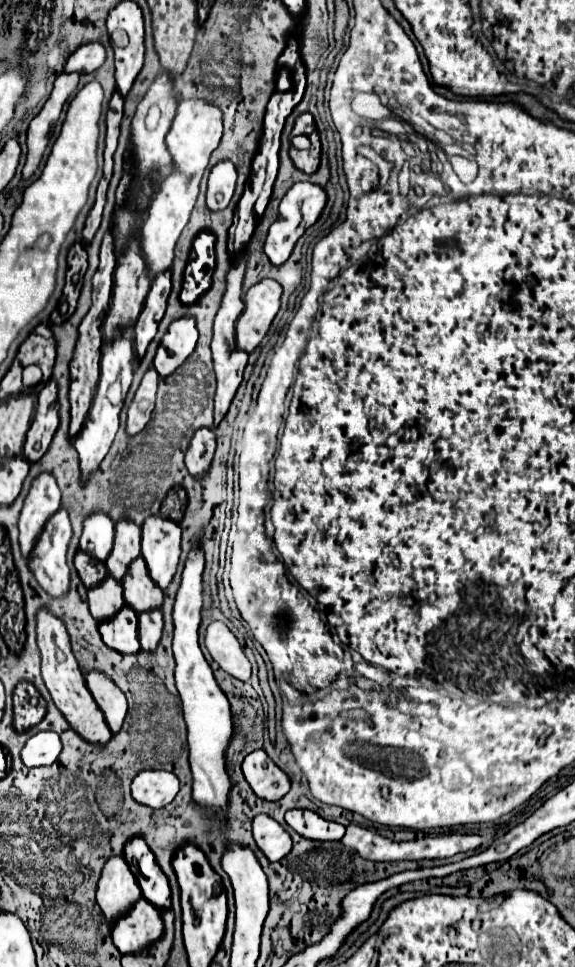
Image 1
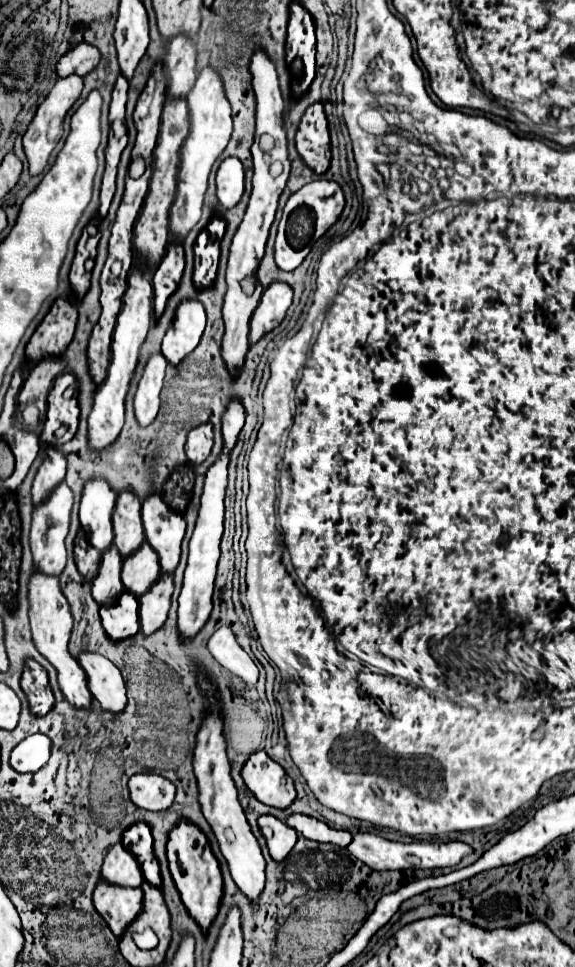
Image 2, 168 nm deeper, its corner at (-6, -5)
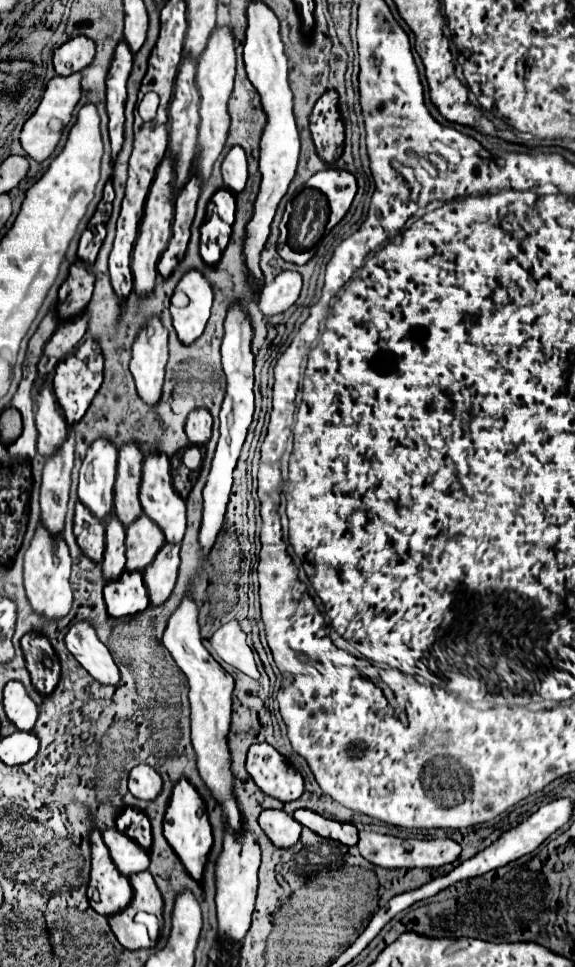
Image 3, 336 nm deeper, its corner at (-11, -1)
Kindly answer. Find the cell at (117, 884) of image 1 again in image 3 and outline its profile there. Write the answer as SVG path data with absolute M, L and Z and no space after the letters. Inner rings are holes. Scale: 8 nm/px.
M112 828L112 830L104 830L102 838L110 850L110 856L116 864L116 868L124 876L148 870L148 866L150 866L148 852L144 848L140 848L134 840L130 840L126 834Z

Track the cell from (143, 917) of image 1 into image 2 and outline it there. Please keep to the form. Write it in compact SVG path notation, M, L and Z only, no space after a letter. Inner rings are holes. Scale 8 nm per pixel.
M99 880L93 892L93 906L107 922L111 932L119 938L125 924L133 922L133 918L141 912L141 890L113 886L105 880Z

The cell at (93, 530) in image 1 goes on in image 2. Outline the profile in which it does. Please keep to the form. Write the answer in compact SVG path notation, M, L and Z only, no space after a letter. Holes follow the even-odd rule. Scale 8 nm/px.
M95 476L85 482L79 520L85 534L89 536L89 542L99 550L105 550L113 542L111 514L113 514L115 500L117 494L105 478Z

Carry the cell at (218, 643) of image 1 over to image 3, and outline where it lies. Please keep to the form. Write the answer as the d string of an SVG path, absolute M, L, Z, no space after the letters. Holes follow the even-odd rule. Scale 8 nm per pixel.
M236 620L220 626L214 632L214 636L210 638L210 644L224 662L228 662L230 666L248 674L250 678L260 680L260 672L258 672L252 648L248 646L246 634L242 632L242 628L238 626Z

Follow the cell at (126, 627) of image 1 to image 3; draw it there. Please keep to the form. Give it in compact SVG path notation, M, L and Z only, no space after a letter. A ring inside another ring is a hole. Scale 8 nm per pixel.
M122 574L104 586L104 600L112 618L124 618L144 612L150 606L142 574Z

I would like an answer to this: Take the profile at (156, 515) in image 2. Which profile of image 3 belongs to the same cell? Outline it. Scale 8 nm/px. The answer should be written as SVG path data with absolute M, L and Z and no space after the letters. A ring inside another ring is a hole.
M152 454L144 460L142 466L142 484L140 484L140 502L144 508L144 514L158 524L158 528L164 532L166 542L176 542L182 544L184 532L186 532L186 504L184 500L176 494L172 486L172 476L170 476L170 460L164 454Z

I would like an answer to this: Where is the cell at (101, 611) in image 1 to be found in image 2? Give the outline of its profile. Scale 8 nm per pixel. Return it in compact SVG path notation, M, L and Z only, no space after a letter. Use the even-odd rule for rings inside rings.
M111 544L103 556L101 556L101 566L97 576L93 578L93 598L97 604L105 602L115 602L117 596L125 590L121 586L121 554L115 544Z

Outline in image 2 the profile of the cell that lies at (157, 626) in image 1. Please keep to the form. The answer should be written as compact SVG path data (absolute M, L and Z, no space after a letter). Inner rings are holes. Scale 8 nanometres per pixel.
M161 572L157 582L139 598L139 624L143 634L153 634L167 620L173 594L173 574Z

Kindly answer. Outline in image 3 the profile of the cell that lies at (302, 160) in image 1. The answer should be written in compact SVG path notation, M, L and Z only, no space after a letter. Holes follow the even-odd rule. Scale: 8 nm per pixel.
M328 90L316 102L310 114L310 132L318 156L326 164L334 164L344 148L344 122L338 112L338 94Z

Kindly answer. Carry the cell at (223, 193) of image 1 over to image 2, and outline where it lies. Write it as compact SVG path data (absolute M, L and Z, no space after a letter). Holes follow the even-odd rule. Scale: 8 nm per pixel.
M225 158L217 170L217 198L223 208L233 208L243 196L243 164L239 158Z

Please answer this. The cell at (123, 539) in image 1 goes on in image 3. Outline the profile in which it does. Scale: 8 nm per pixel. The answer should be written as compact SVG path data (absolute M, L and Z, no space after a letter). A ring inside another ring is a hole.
M126 444L118 450L118 472L114 484L114 512L122 526L130 526L142 512L138 500L138 482L142 480L142 452L138 444Z

